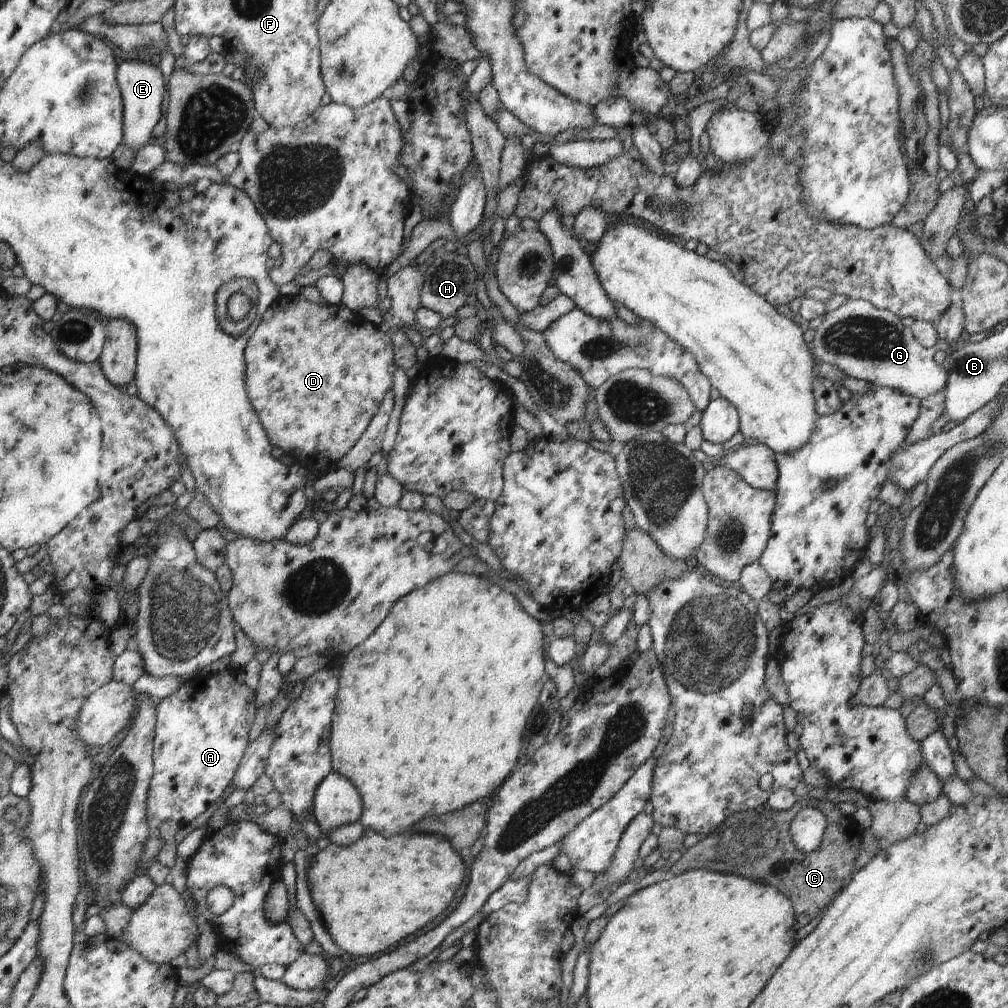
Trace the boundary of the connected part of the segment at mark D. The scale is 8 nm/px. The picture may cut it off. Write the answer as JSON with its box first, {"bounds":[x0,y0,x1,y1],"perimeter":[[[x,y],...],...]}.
{"bounds":[244,295,397,477],"perimeter":[[[280,295],[266,312],[261,316],[260,324],[257,324],[256,332],[252,333],[251,338],[246,344],[244,350],[244,360],[246,368],[246,394],[255,414],[266,432],[270,445],[274,448],[281,448],[285,454],[290,457],[292,462],[298,465],[304,465],[308,472],[317,477],[324,477],[330,472],[338,470],[338,462],[348,454],[348,450],[358,442],[364,430],[368,428],[372,416],[376,416],[380,404],[388,390],[392,389],[394,372],[397,365],[394,357],[394,346],[392,344],[390,333],[378,325],[372,324],[358,312],[349,310],[344,304],[329,304],[318,306],[308,300],[302,300],[298,295],[283,296]]]}

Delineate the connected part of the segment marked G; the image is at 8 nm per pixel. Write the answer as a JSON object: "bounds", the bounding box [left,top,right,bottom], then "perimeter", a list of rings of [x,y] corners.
{"bounds":[809,300,948,401],"perimeter":[[[849,300],[833,312],[827,312],[809,346],[818,363],[836,366],[846,376],[892,388],[921,401],[945,390],[948,382],[946,368],[934,361],[936,349],[920,346],[902,319],[874,308],[866,300]]]}

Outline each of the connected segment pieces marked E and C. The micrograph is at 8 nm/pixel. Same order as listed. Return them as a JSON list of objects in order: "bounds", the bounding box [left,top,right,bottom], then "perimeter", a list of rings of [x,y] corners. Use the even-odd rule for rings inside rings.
[{"bounds":[116,60,164,153],"perimeter":[[[126,60],[117,66],[116,80],[123,100],[123,143],[136,153],[140,148],[153,141],[154,127],[162,118],[162,101],[164,100],[164,76],[152,63],[140,60]]]},{"bounds":[668,798,862,926],"perimeter":[[[801,798],[785,812],[777,812],[768,808],[768,804],[760,806],[755,810],[744,810],[729,818],[726,818],[715,832],[709,834],[702,842],[699,842],[692,848],[683,850],[680,860],[670,868],[668,875],[676,876],[684,874],[690,870],[702,869],[708,872],[721,872],[722,874],[736,874],[736,876],[747,877],[754,882],[760,884],[768,884],[772,888],[776,888],[780,894],[784,894],[793,906],[795,916],[795,926],[804,926],[808,924],[812,918],[816,918],[822,910],[827,910],[826,906],[830,906],[838,894],[838,890],[842,890],[850,880],[850,875],[854,870],[854,864],[857,860],[861,842],[862,829],[853,817],[844,816],[837,804],[826,800],[818,800],[815,798]],[[804,807],[811,807],[820,810],[826,817],[826,826],[822,843],[814,852],[806,853],[798,850],[794,846],[794,840],[790,835],[790,826],[794,818]]]}]

